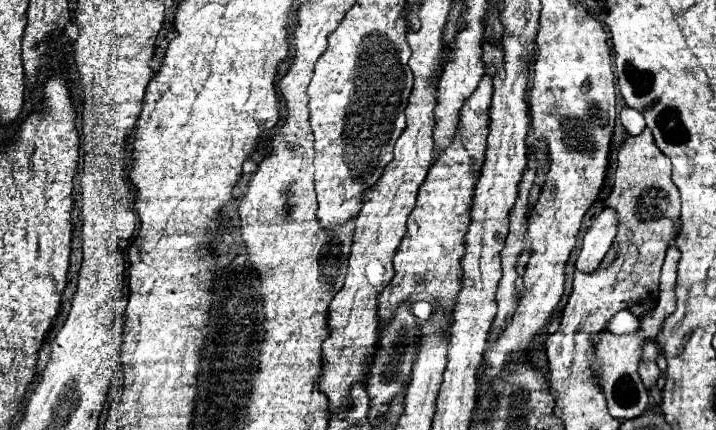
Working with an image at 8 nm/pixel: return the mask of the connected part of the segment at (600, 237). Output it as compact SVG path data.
M602 210L590 230L586 232L584 236L584 244L582 244L582 252L576 260L576 270L580 272L596 272L600 260L604 258L604 254L610 250L612 246L612 240L616 236L616 228L618 228L620 220L618 220L618 214L614 210Z

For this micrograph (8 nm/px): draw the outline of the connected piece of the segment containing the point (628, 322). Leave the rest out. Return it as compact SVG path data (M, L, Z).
M620 310L618 314L612 316L612 320L608 322L606 330L612 332L612 334L626 334L626 332L632 334L632 332L638 330L638 322L640 320L636 316L632 316L630 310Z

